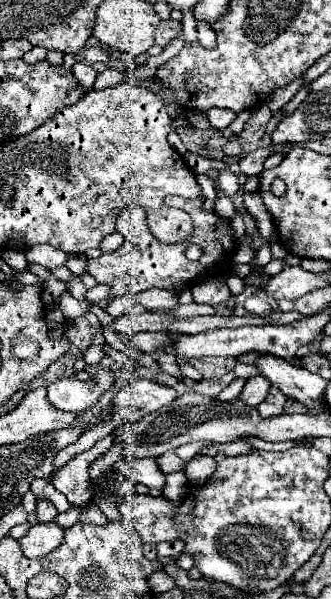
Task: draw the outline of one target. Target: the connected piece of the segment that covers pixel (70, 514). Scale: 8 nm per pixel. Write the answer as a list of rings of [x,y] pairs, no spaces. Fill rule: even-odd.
[[[72,506],[68,512],[58,514],[54,520],[56,520],[62,528],[70,528],[70,526],[74,526],[74,524],[80,522],[80,514],[82,514],[82,510],[84,510],[84,506]]]

